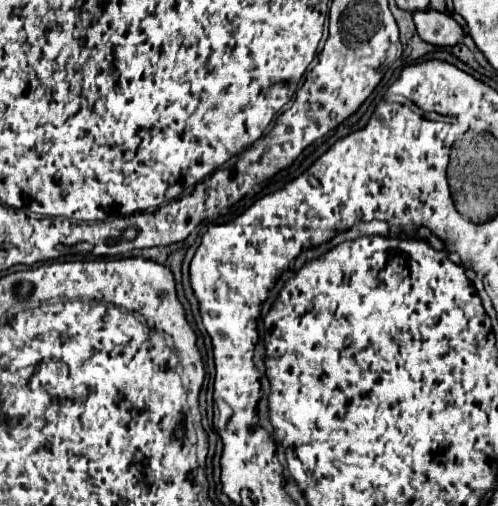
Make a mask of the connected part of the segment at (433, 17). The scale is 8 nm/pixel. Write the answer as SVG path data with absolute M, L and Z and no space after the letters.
M428 8L428 12L414 12L414 24L424 42L440 48L456 46L464 36L460 24L454 18L432 8Z

